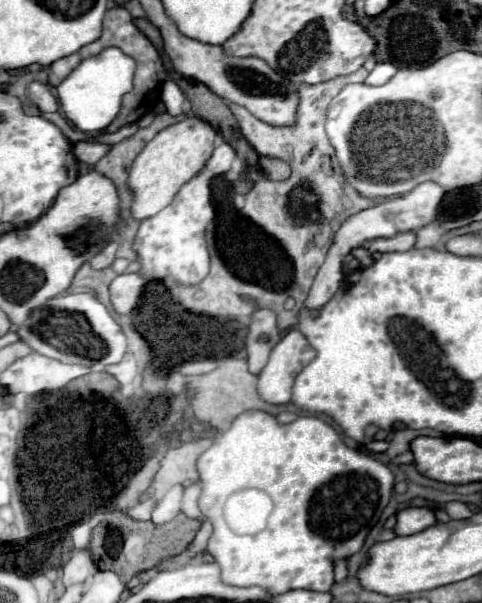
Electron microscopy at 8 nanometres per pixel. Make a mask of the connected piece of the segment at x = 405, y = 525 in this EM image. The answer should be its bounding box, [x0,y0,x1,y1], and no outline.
[394,508,436,536]

